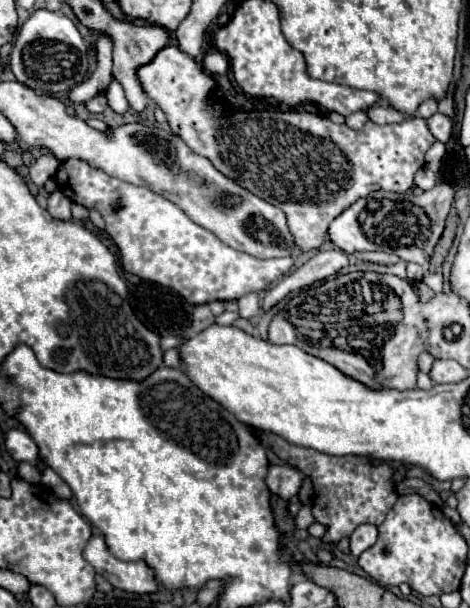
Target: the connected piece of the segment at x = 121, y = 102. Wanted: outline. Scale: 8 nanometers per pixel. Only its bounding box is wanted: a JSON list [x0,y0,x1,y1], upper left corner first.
[108,76,128,114]

